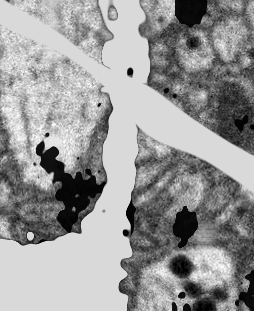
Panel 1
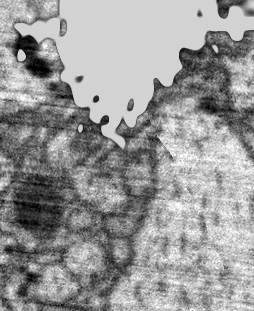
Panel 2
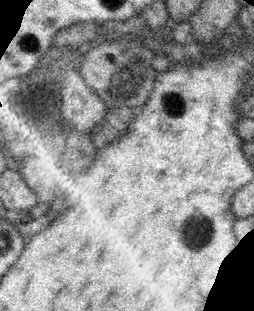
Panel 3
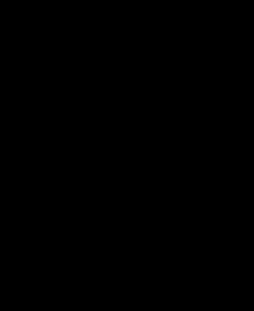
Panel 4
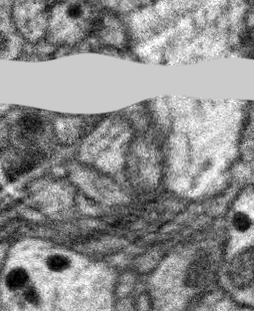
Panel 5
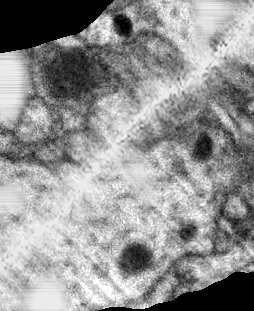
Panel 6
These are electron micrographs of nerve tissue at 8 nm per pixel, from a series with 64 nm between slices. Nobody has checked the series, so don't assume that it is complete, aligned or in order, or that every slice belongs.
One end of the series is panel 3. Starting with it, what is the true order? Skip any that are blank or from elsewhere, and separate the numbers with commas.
3, 6, 2, 1, 5

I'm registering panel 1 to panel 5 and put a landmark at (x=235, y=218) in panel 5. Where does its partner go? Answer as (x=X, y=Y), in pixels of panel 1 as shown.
(x=10, y=207)

